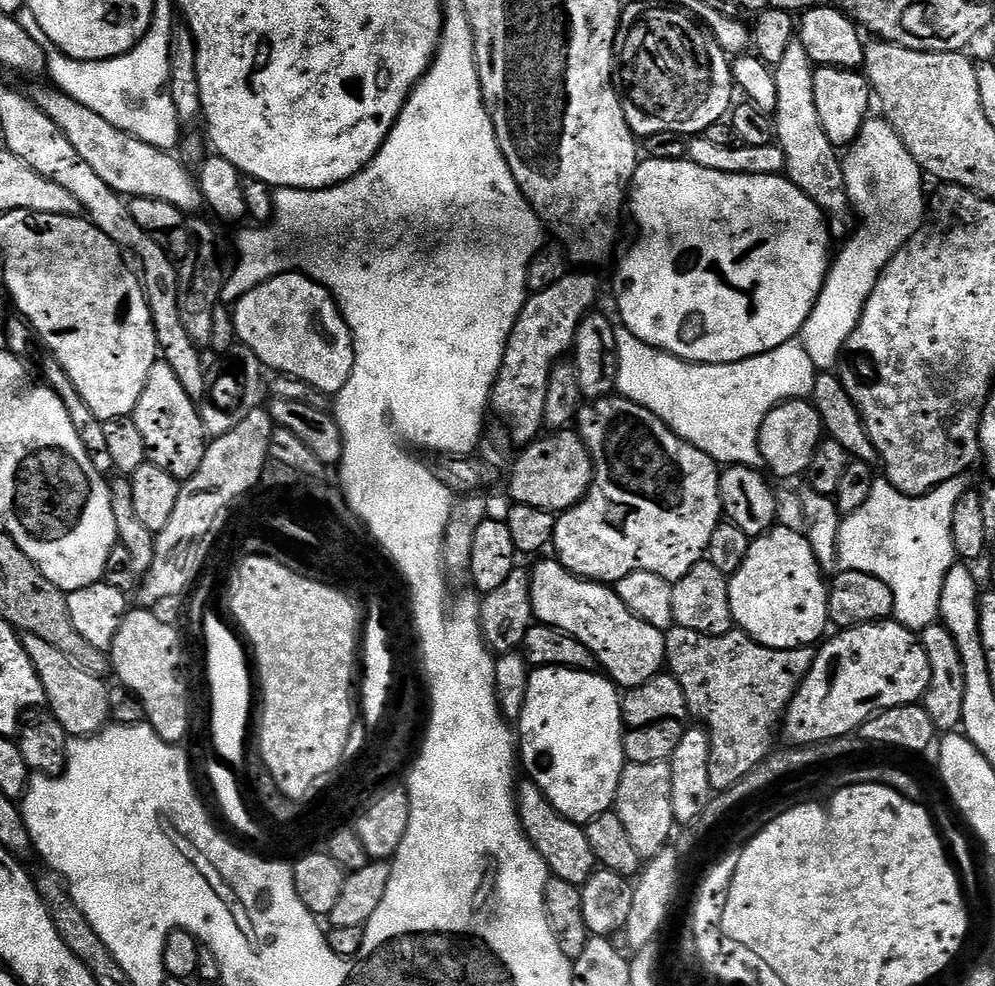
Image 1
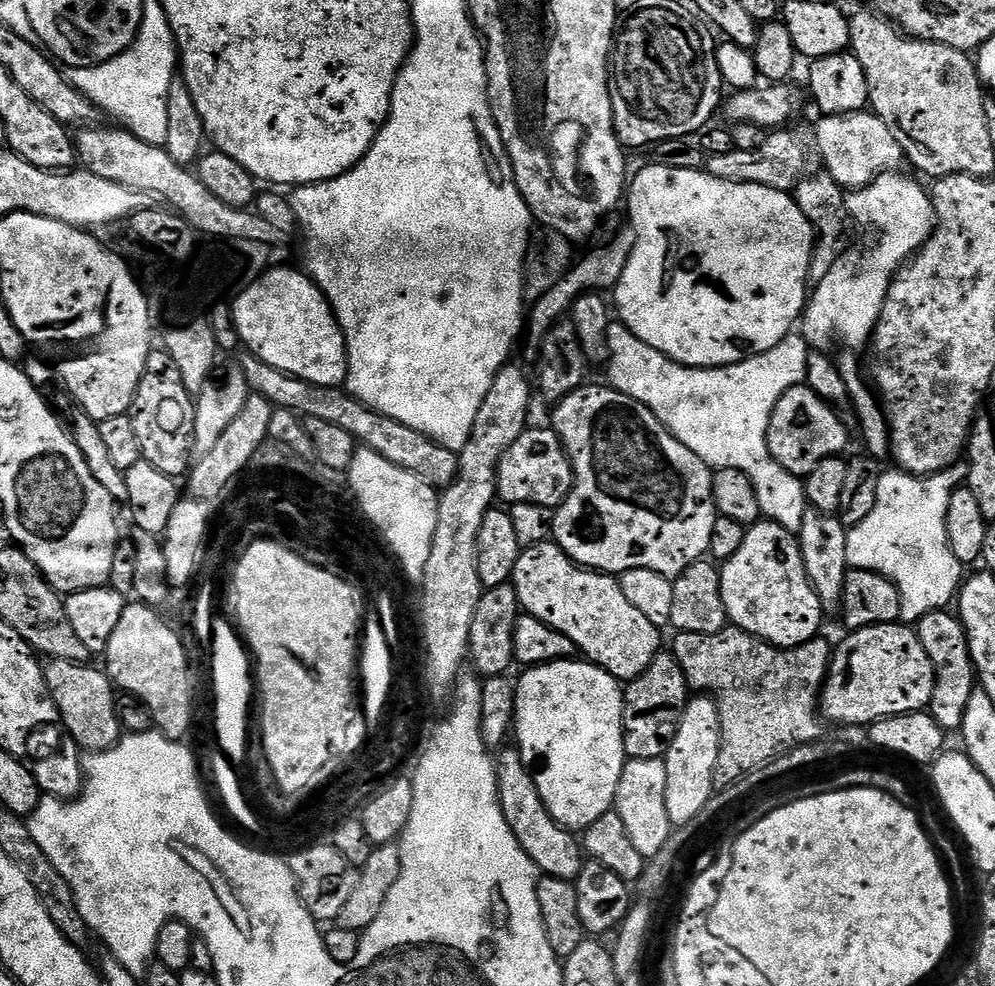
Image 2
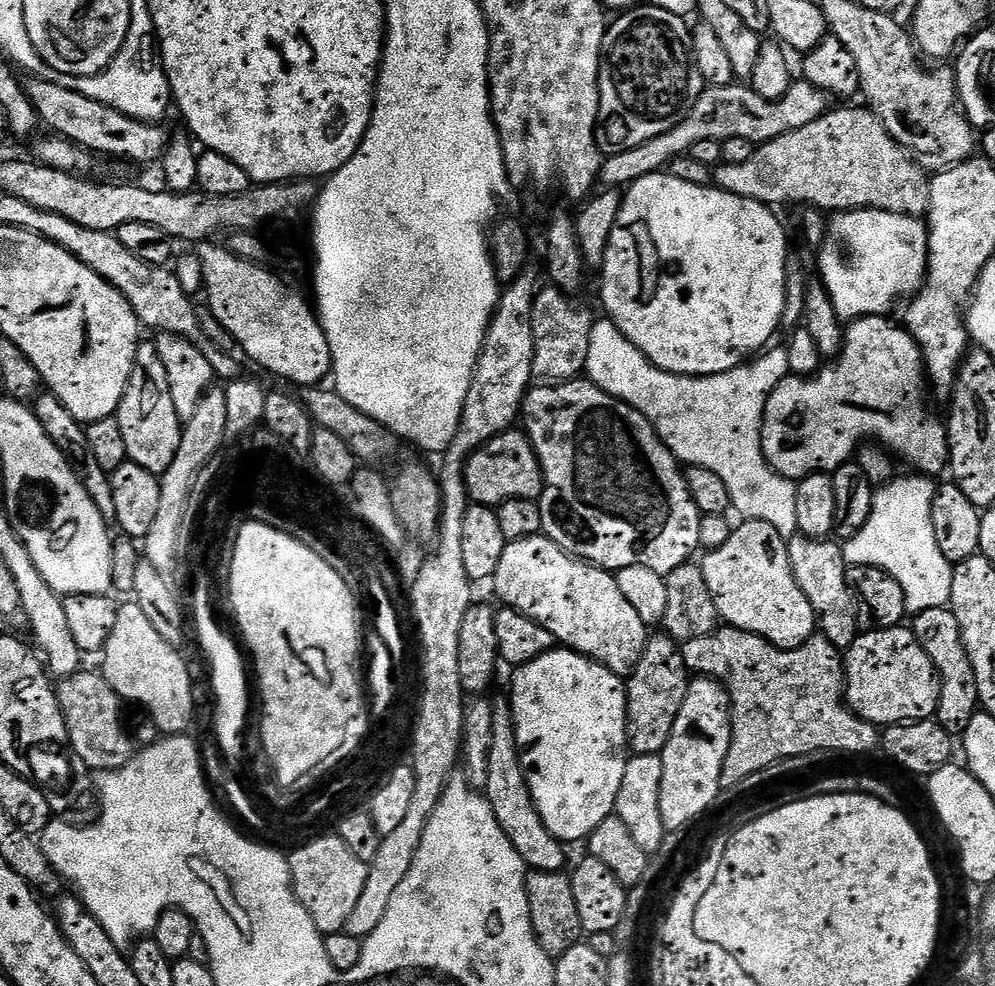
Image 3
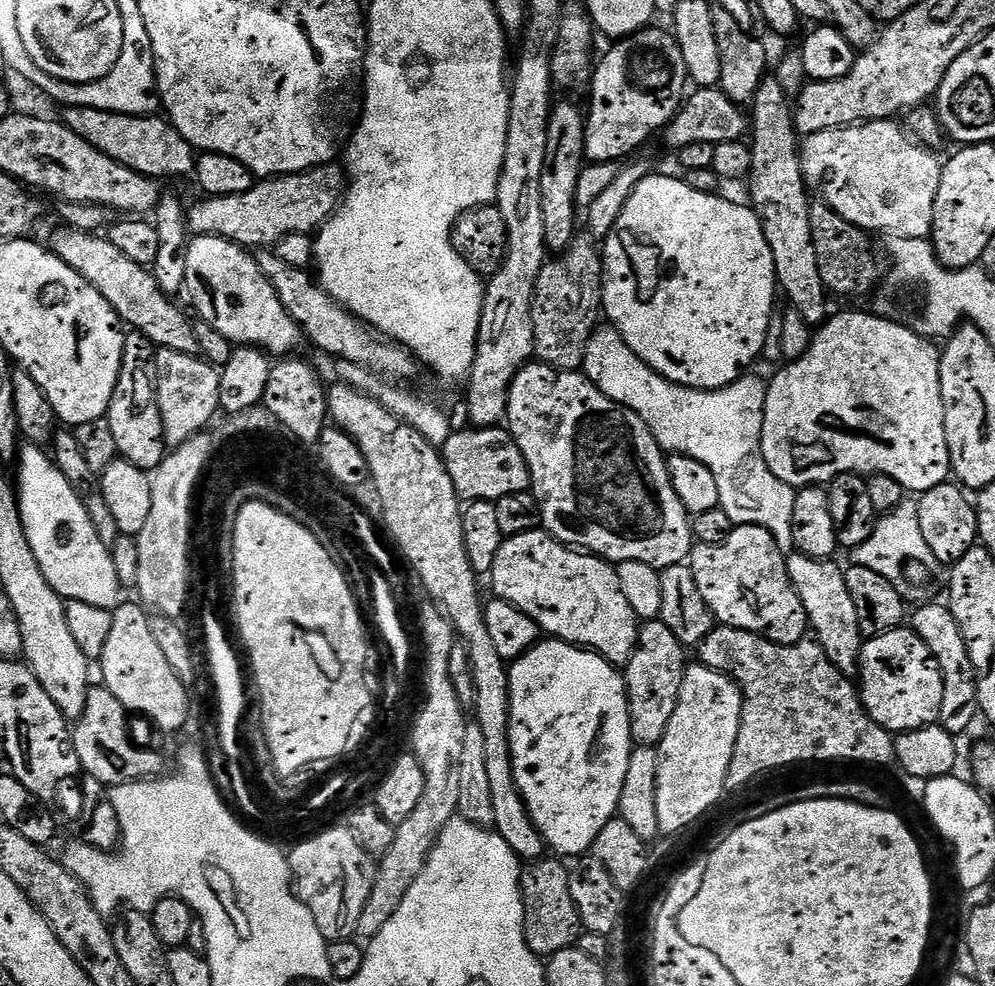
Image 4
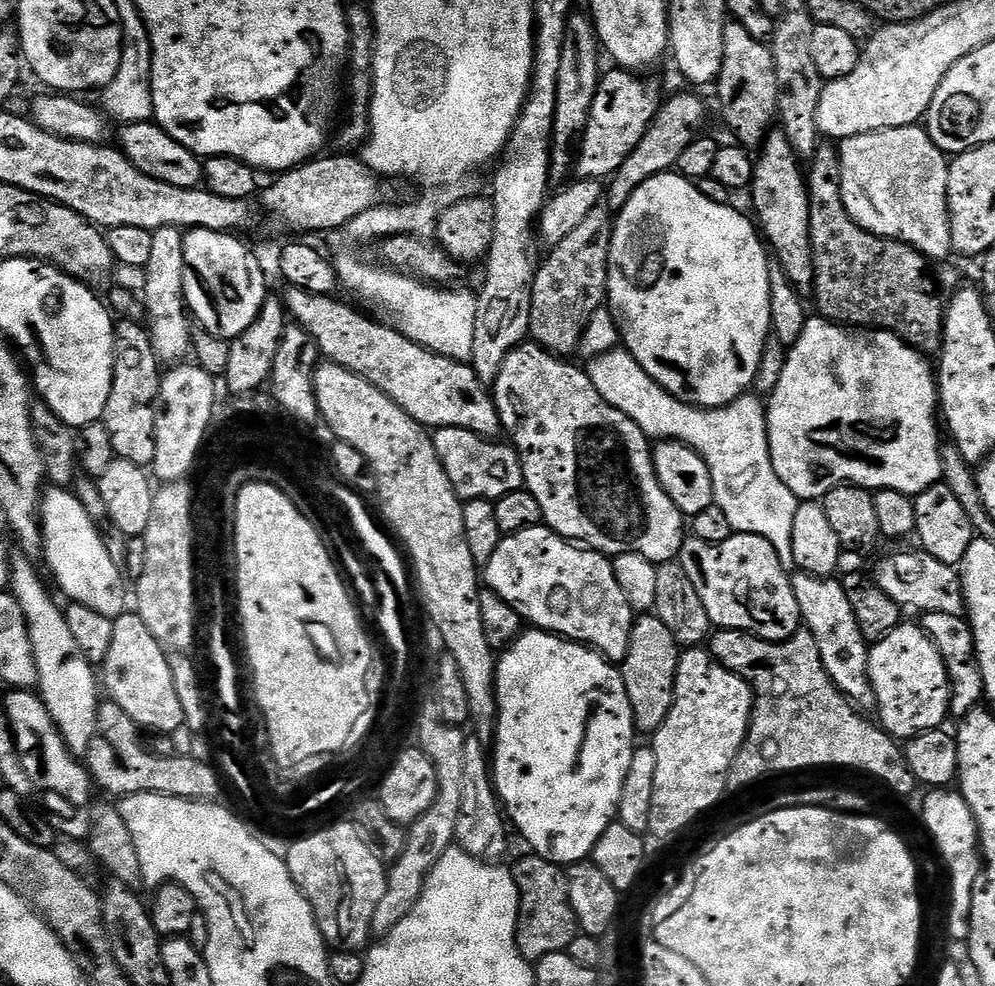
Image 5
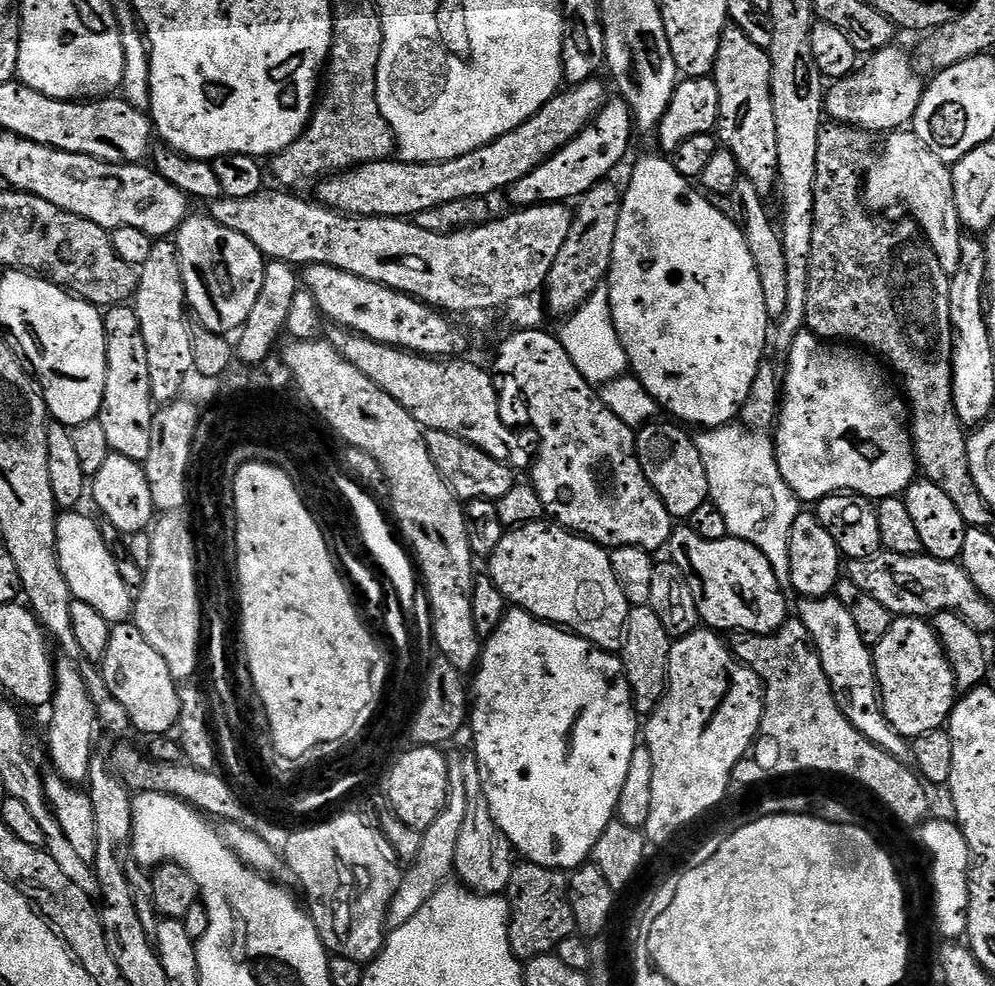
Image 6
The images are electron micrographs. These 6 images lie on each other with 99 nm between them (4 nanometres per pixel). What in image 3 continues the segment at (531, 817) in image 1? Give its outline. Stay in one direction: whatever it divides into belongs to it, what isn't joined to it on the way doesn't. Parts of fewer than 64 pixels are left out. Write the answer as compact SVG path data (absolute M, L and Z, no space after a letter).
M507 695L495 697L492 700L494 710L494 738L490 742L488 755L488 777L483 791L486 793L490 806L494 810L494 818L498 818L498 826L510 838L514 850L528 865L529 869L537 872L564 872L568 856L564 853L565 845L542 822L532 801L524 771L520 765L521 748L516 744L516 727L512 717L512 705Z

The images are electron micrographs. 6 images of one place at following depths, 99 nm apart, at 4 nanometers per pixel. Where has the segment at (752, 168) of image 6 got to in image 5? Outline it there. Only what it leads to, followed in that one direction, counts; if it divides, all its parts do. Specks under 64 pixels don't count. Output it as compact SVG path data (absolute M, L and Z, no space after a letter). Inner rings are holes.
M729 19L724 25L724 37L722 38L722 70L720 79L714 85L714 91L720 95L720 112L728 123L728 128L733 132L735 143L749 149L756 147L764 140L768 127L774 124L778 113L776 103L778 102L778 74L774 70L774 58L771 47L763 40L756 40L754 34L750 34L737 20ZM775 130L764 140L760 148L760 156L754 160L752 175L752 208L756 211L755 223L774 257L775 263L790 278L790 282L801 293L813 291L814 258L810 242L810 198L808 197L808 181L805 169L800 169L801 157L796 155L794 146L790 146L790 138L782 130Z

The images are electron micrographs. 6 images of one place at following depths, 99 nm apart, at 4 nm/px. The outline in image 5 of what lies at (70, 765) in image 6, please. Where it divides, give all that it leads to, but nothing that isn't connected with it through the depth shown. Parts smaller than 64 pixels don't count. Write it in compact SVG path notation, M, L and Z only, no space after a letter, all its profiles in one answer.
M23 554L13 555L11 561L10 591L18 606L22 608L30 634L34 666L38 670L38 695L44 701L50 718L54 718L54 726L58 726L66 746L78 758L83 757L87 753L88 740L96 726L96 712L102 703L97 669L90 662L86 662L82 649L70 631L70 626L66 626L64 608L52 601L47 586L36 573L37 565Z

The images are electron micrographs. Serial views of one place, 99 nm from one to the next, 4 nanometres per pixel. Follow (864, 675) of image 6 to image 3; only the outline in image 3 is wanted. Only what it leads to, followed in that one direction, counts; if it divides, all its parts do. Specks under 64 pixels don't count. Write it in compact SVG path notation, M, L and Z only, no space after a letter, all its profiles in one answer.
M804 538L799 542L801 544L793 543L790 548L792 569L798 586L802 590L802 594L806 594L806 598L814 610L819 631L835 648L847 650L858 635L858 617L856 600L853 599L852 592L848 588L850 565L846 559L845 549L832 538L827 540Z

